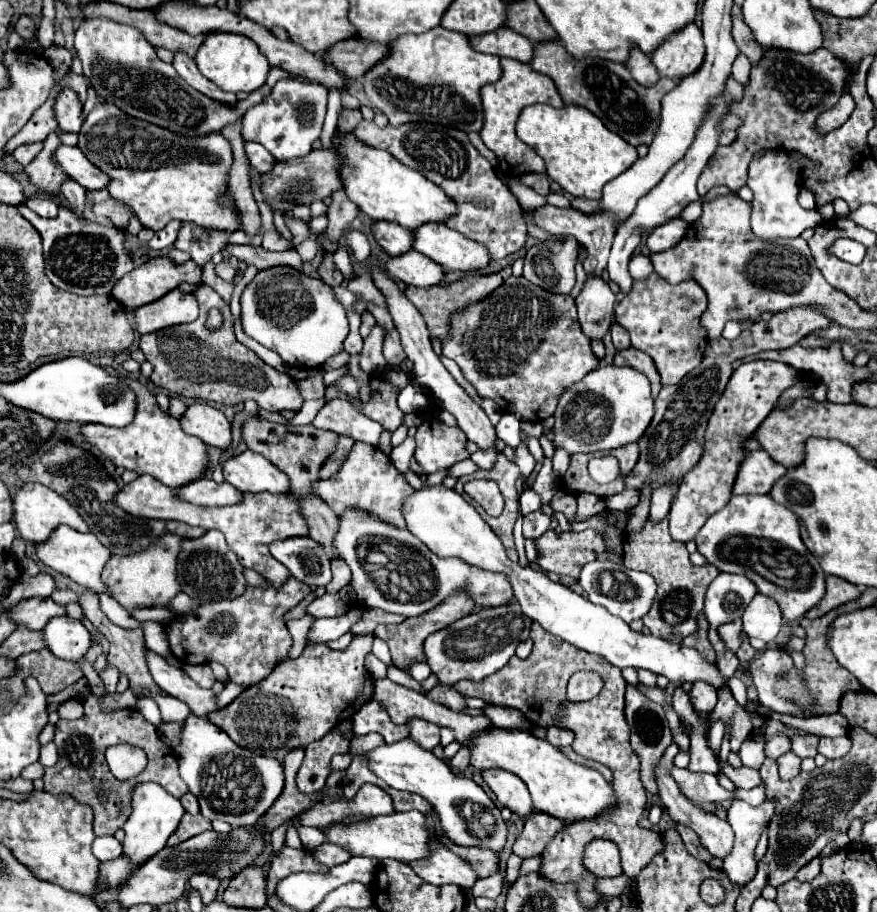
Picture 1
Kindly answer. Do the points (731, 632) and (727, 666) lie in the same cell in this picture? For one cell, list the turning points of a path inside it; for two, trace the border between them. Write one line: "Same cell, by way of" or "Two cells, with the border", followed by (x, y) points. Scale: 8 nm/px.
Two cells, with the border (718, 628), (718, 633), (720, 634), (720, 637), (725, 641), (726, 647), (728, 647), (730, 651), (736, 652)

